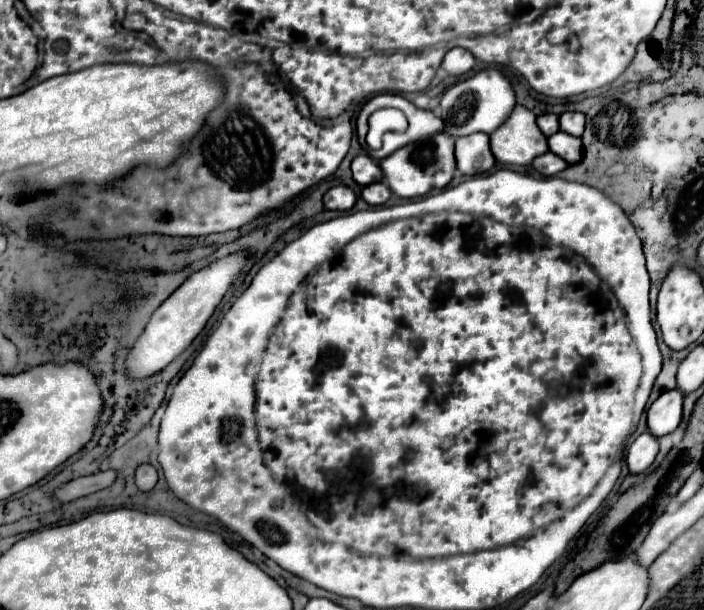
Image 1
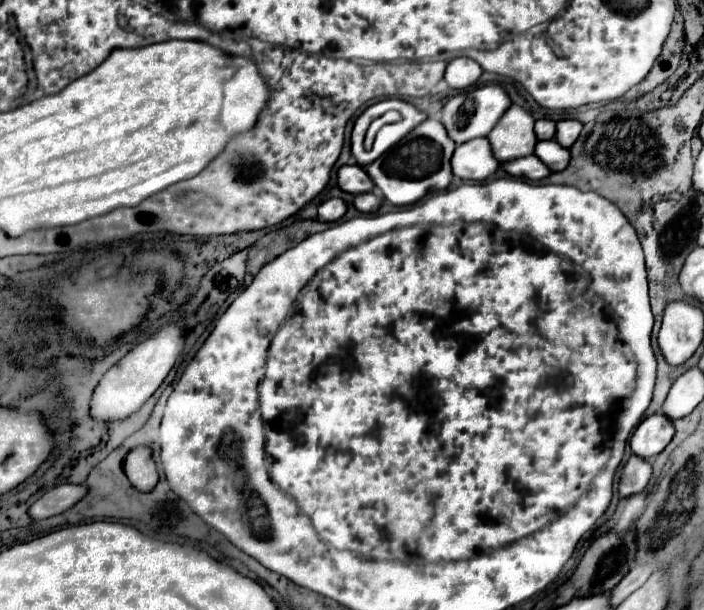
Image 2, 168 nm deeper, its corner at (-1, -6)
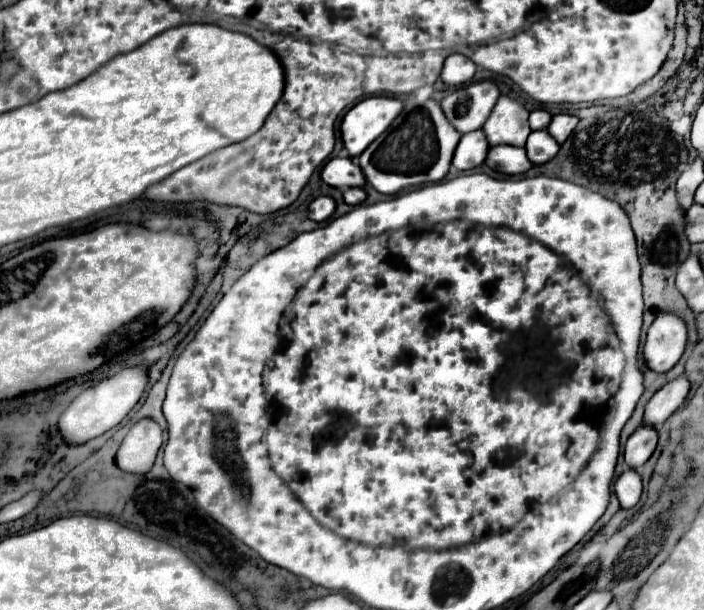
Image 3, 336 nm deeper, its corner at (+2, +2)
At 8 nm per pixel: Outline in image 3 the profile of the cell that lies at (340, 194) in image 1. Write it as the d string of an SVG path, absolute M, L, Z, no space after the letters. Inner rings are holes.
M316 197L308 207L308 219L322 223L332 217L334 209L336 209L336 203L332 197Z

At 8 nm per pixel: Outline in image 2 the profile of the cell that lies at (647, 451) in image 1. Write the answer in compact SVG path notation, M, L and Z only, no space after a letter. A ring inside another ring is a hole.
M631 455L629 461L625 463L619 479L619 493L623 497L629 497L633 493L641 493L649 479L651 479L651 463L639 455Z

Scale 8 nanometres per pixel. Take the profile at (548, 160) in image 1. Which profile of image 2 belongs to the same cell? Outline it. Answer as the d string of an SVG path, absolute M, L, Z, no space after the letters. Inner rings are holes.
M531 155L529 159L517 159L517 163L505 163L505 171L515 177L527 177L533 181L545 179L551 173L549 167L541 163L541 159L537 159L535 155Z

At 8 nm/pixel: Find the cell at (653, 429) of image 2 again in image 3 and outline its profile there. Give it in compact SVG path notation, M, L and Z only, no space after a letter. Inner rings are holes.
M642 425L626 443L626 451L624 451L626 465L630 469L640 469L650 459L650 455L654 453L656 441L658 441L656 429Z

